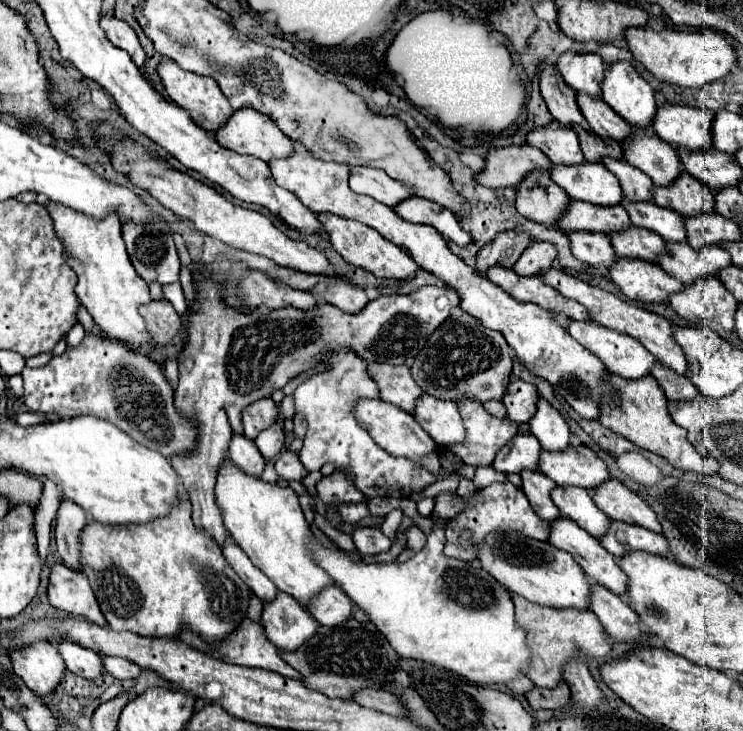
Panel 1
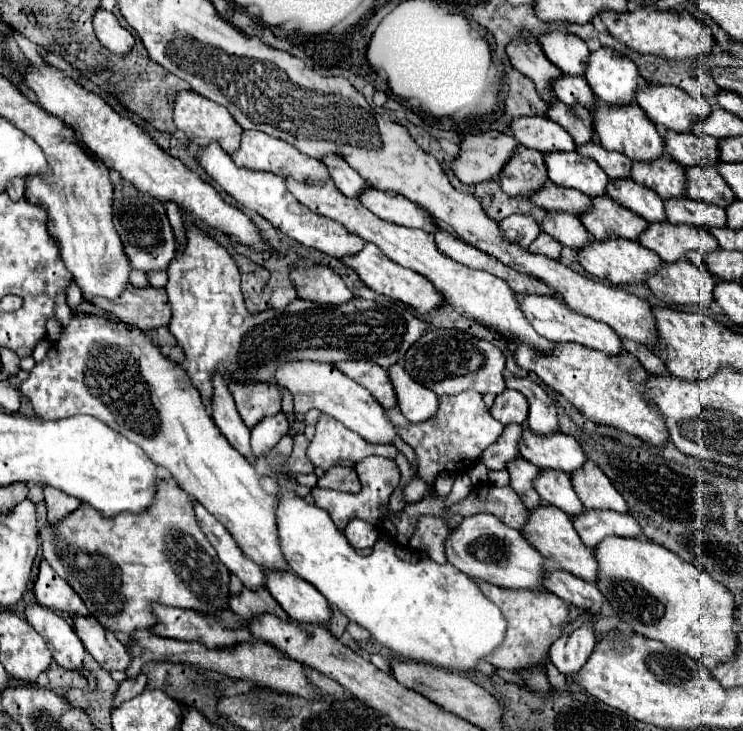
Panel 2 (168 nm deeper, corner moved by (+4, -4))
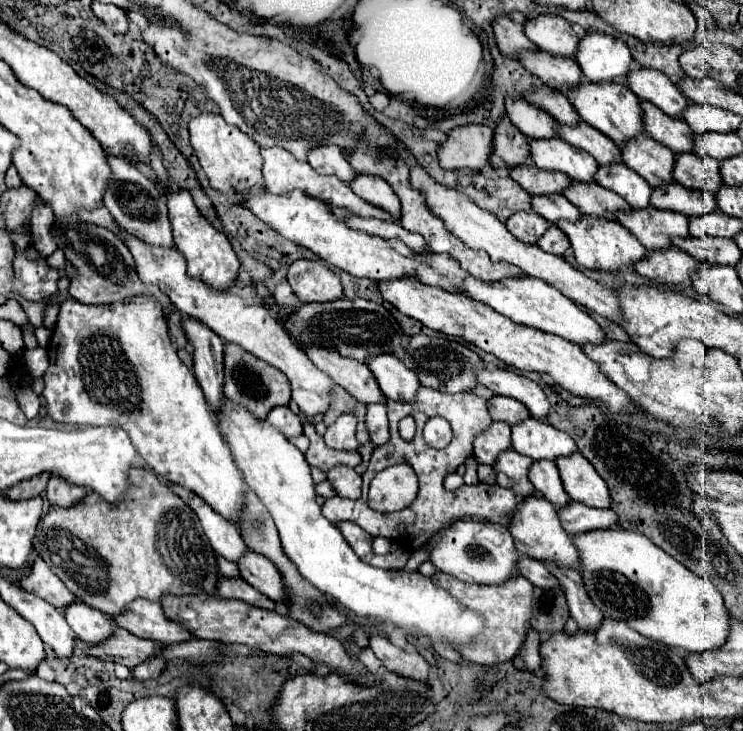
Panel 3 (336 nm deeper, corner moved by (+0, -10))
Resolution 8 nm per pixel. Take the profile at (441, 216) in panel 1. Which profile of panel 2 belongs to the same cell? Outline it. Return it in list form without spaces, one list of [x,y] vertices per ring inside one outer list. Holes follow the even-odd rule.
[[[367,189],[365,193],[361,193],[359,201],[377,217],[389,221],[389,223],[397,223],[397,225],[405,225],[405,227],[419,227],[423,231],[433,233],[437,229],[437,219],[433,219],[425,209],[413,205],[409,199],[397,195],[397,193],[389,193],[389,191],[379,191],[379,189]]]

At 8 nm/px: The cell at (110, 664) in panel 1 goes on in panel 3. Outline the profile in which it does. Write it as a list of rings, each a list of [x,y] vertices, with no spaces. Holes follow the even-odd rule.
[[[77,601],[65,609],[65,619],[69,627],[75,631],[77,639],[87,645],[103,645],[113,635],[113,623],[101,611],[93,611],[93,607],[85,607],[85,603]]]

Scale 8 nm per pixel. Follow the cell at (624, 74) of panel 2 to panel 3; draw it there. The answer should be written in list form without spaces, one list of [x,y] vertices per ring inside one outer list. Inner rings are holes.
[[[601,33],[581,37],[577,65],[589,83],[623,83],[631,71],[633,57],[621,39]]]

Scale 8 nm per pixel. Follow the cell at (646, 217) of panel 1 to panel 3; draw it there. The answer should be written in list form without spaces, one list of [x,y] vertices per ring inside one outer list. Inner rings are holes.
[[[599,167],[597,183],[609,191],[621,195],[633,209],[647,209],[651,205],[651,191],[649,183],[641,179],[629,167]]]

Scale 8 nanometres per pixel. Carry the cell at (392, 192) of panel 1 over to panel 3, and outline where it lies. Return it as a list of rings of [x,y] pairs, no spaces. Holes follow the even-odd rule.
[[[329,145],[329,147],[317,147],[309,153],[311,167],[317,173],[325,173],[325,175],[335,175],[337,179],[341,179],[343,183],[351,183],[357,177],[357,171],[351,167],[351,163],[347,161],[345,153],[341,151],[341,147],[337,145]]]

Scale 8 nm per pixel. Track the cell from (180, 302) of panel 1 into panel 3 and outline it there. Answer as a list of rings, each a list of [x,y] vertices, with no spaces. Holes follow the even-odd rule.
[[[123,231],[123,235],[125,235],[125,243],[135,259],[137,275],[143,283],[157,285],[161,291],[165,291],[169,295],[169,299],[173,301],[173,305],[179,311],[191,315],[193,319],[199,319],[209,329],[213,329],[221,339],[241,345],[245,351],[253,353],[255,357],[259,357],[265,363],[279,369],[291,383],[291,391],[293,391],[291,399],[299,405],[299,409],[307,417],[323,415],[329,411],[329,407],[333,403],[333,393],[331,393],[331,389],[335,385],[333,379],[311,363],[311,359],[305,355],[305,351],[301,351],[285,335],[285,331],[281,331],[281,323],[277,319],[273,319],[265,307],[245,305],[241,301],[241,297],[237,297],[231,291],[229,291],[229,295],[217,295],[217,291],[209,291],[205,287],[205,283],[197,283],[197,279],[189,279],[185,273],[185,259],[175,247],[169,251],[161,251],[161,247],[145,247],[145,243],[137,243],[133,239],[133,235],[129,235],[125,231]]]

